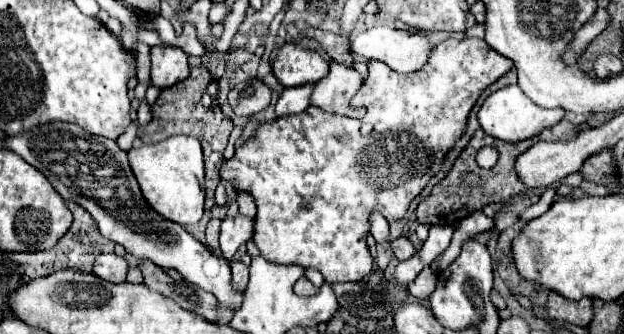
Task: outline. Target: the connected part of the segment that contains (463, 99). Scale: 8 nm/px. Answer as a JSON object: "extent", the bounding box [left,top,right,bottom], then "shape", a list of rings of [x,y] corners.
{"extent":[221,37,513,285],"shape":[[[465,37],[465,39],[445,39],[437,45],[433,45],[431,49],[431,55],[425,63],[423,69],[419,71],[413,71],[413,73],[395,73],[391,71],[385,63],[379,63],[379,61],[369,61],[369,77],[367,81],[363,83],[363,87],[357,91],[357,95],[353,97],[353,109],[357,107],[365,107],[365,115],[371,115],[371,123],[373,123],[373,133],[363,137],[359,133],[359,127],[361,127],[361,119],[351,119],[351,117],[343,117],[343,115],[335,115],[335,113],[327,113],[319,107],[307,107],[303,113],[295,113],[295,115],[287,115],[287,117],[279,117],[275,119],[273,123],[265,123],[257,129],[257,135],[251,137],[243,147],[239,147],[233,155],[231,161],[225,161],[221,165],[221,179],[237,185],[237,191],[249,191],[253,197],[255,197],[255,203],[257,203],[257,217],[255,217],[255,235],[253,235],[253,241],[255,245],[259,247],[261,255],[265,255],[265,259],[273,261],[273,263],[279,263],[279,265],[299,265],[303,269],[317,269],[321,271],[321,275],[325,277],[325,283],[329,285],[335,285],[335,283],[345,283],[345,281],[361,281],[363,277],[367,277],[373,269],[373,257],[367,249],[367,243],[365,243],[365,237],[369,233],[369,211],[371,209],[377,209],[379,213],[383,213],[389,221],[399,221],[405,217],[411,201],[421,193],[421,189],[427,185],[427,181],[441,169],[441,163],[443,163],[443,157],[445,153],[453,147],[453,143],[461,137],[461,133],[465,131],[465,125],[467,125],[467,115],[471,111],[471,107],[475,105],[475,101],[479,99],[481,91],[487,89],[493,81],[497,81],[501,75],[505,75],[511,67],[513,67],[513,61],[503,57],[501,53],[495,53],[487,43],[485,39],[479,39],[479,37]]]}

